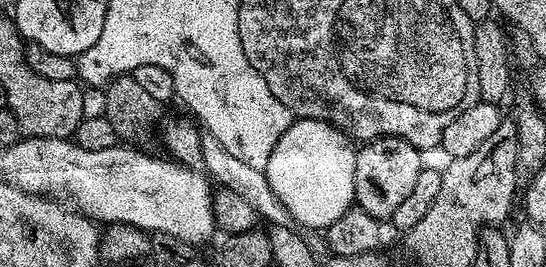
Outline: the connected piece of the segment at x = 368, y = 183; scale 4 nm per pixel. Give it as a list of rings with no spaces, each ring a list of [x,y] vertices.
[[[393,135],[365,142],[356,153],[355,206],[366,209],[366,213],[370,213],[370,217],[375,219],[391,220],[394,209],[402,205],[402,201],[412,192],[415,183],[418,182],[418,173],[422,169],[420,155],[422,155],[421,148],[410,145],[410,141]]]

